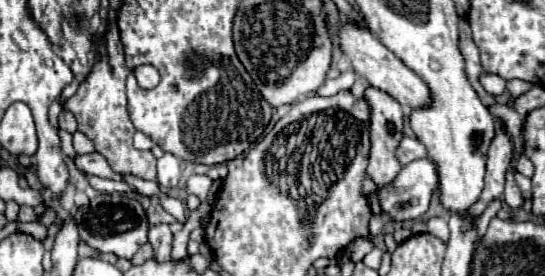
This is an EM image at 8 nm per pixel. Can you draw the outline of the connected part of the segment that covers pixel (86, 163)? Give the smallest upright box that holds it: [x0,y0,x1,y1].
[75,154,121,180]

